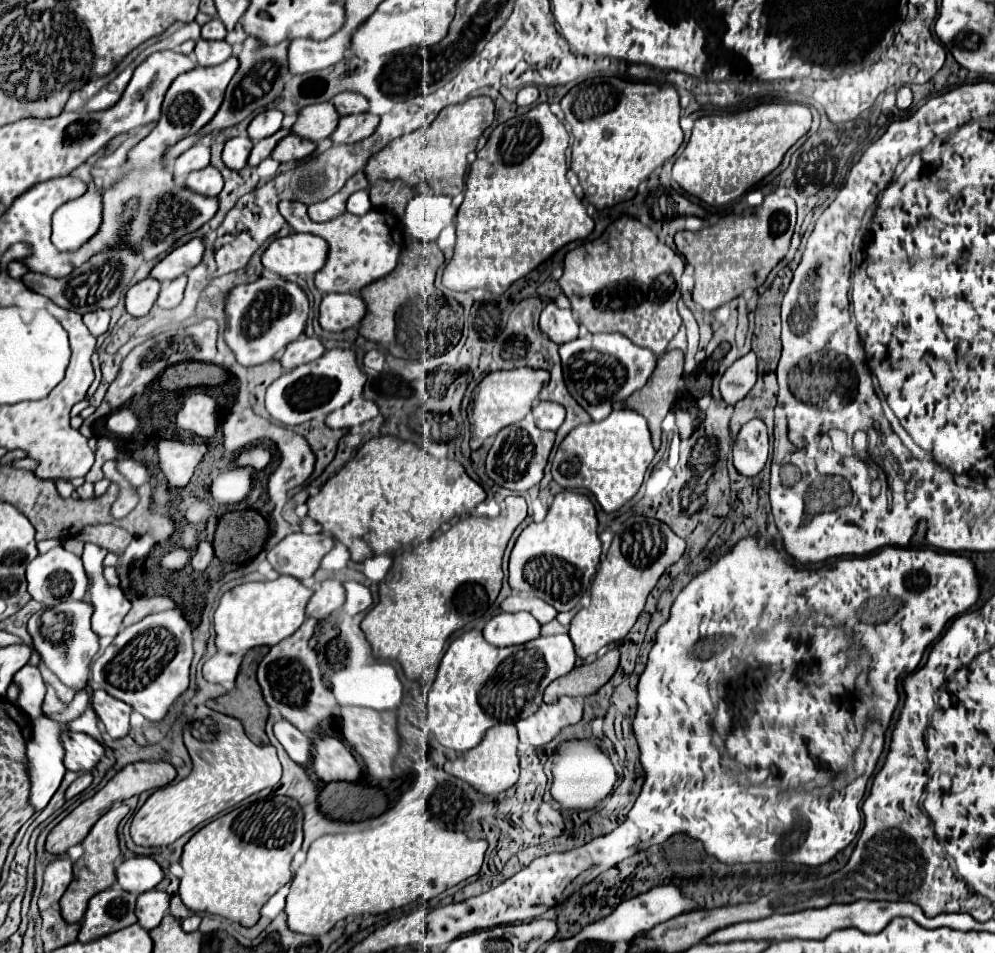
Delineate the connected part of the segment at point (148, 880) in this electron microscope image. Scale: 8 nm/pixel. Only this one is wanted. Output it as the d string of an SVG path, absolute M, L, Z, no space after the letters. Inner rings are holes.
M146 855L132 857L116 869L118 885L124 891L132 891L136 895L154 889L162 881L162 877L164 873L160 865L152 857L146 857Z

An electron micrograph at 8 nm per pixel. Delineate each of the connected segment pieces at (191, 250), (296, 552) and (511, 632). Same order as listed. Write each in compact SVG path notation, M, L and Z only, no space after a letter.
M192 239L186 245L176 247L172 253L168 253L160 263L154 265L150 271L150 277L164 283L180 277L184 271L196 267L200 263L200 257L204 255L204 243L202 239Z
M290 533L274 549L268 551L268 561L280 575L290 575L300 581L314 575L322 557L334 547L334 539L322 533Z
M500 613L484 627L484 639L496 647L524 645L540 637L540 623L530 613Z

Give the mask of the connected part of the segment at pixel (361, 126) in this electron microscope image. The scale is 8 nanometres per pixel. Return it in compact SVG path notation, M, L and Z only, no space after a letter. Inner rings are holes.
M358 113L340 117L336 131L332 133L334 143L358 143L370 137L378 127L378 117L372 113Z

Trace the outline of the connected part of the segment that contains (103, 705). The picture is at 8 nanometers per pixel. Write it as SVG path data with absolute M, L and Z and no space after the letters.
M94 691L92 693L92 709L96 711L96 715L100 717L100 721L104 723L106 727L106 733L112 737L112 739L122 739L128 735L128 729L130 729L130 713L132 713L132 707L110 697L106 691Z

